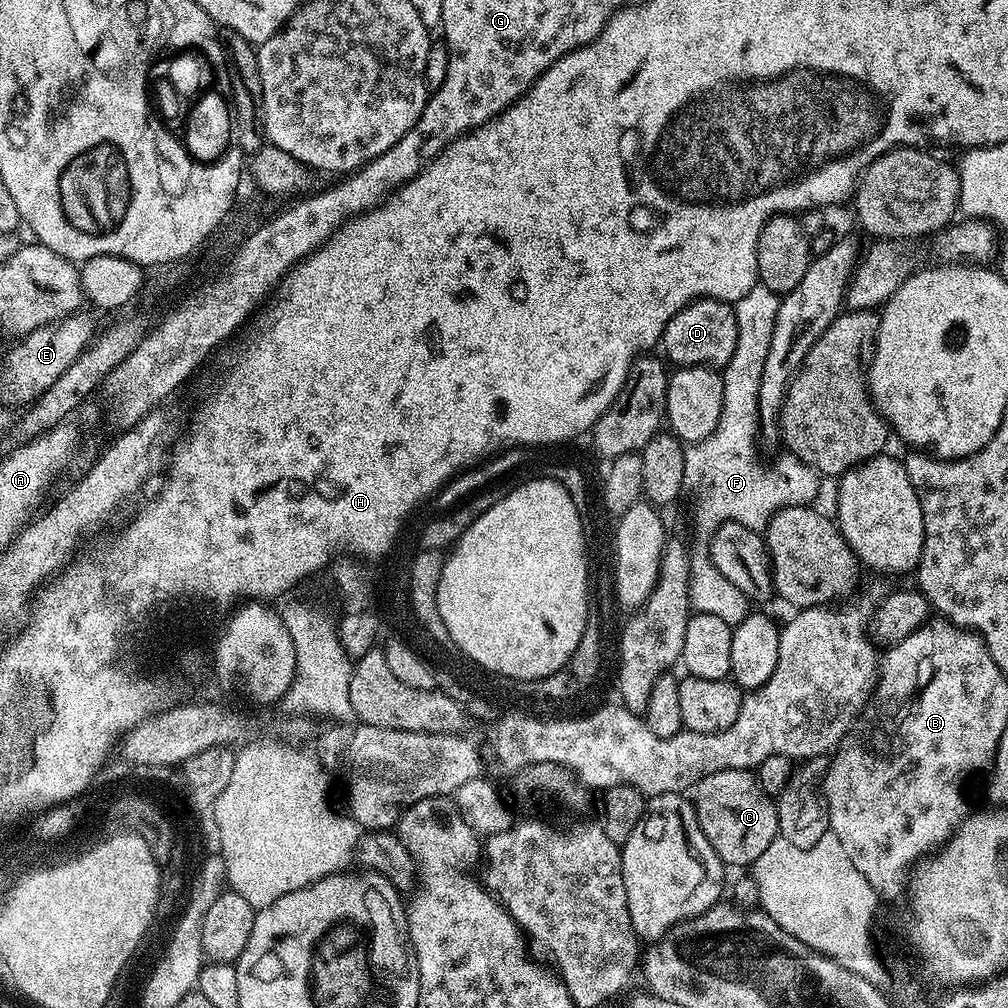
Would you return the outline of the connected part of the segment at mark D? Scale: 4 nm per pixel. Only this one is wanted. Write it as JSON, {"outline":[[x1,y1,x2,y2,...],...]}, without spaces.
{"outline":[[693,300,678,314,674,314,674,318,670,318,662,337,662,349,664,348,665,352,663,352,663,355,669,361,672,359,673,365,686,368,703,368,707,366,717,370,723,369,724,365,730,362,730,358,737,346,738,322,736,321,736,309,727,300]]}

